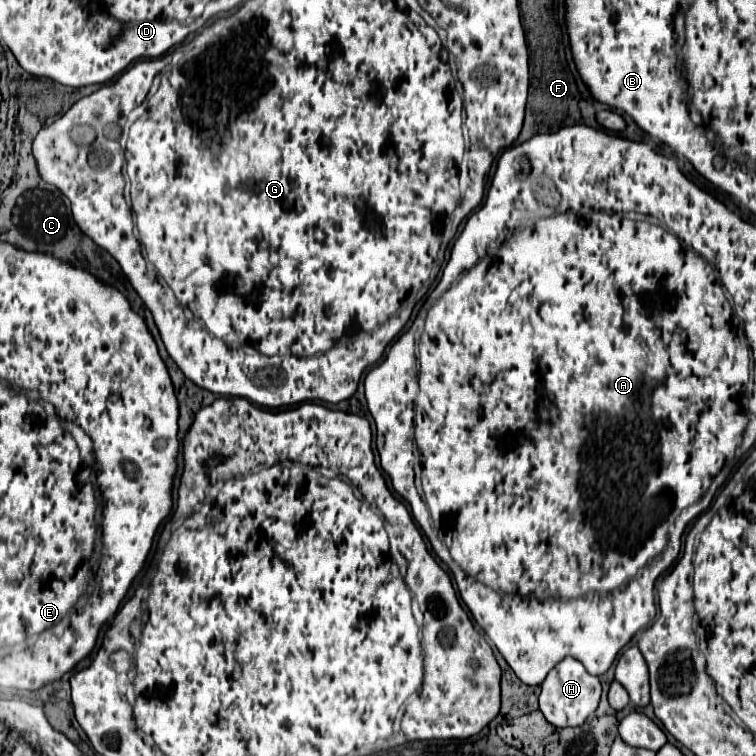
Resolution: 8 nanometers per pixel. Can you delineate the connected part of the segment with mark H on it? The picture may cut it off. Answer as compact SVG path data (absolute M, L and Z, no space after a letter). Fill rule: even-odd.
M564 658L560 664L556 664L546 680L542 682L542 694L540 694L540 712L544 718L554 724L556 728L566 726L582 726L586 718L598 708L600 700L600 680L586 672L586 668L574 660Z

